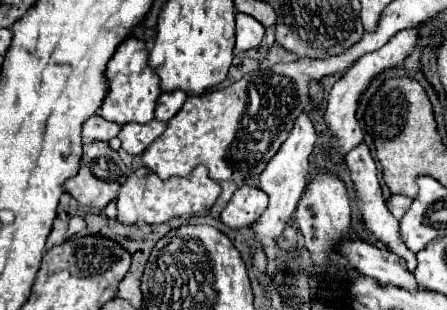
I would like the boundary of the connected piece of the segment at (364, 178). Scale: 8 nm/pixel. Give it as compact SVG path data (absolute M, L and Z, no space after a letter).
M362 140L362 144L358 144L358 148L352 148L348 154L346 154L346 164L352 172L352 182L356 184L356 190L358 190L358 202L360 202L360 210L362 210L362 218L366 222L366 226L376 234L378 240L382 240L390 252L398 254L400 258L404 258L408 262L408 270L414 272L416 268L416 254L410 252L410 248L406 248L406 244L402 244L402 236L398 232L398 220L394 216L390 216L390 210L386 208L386 202L384 202L384 196L382 196L382 190L380 190L380 184L378 184L378 178L376 178L376 164L374 164L374 158L370 154L370 148L366 146L366 142Z

